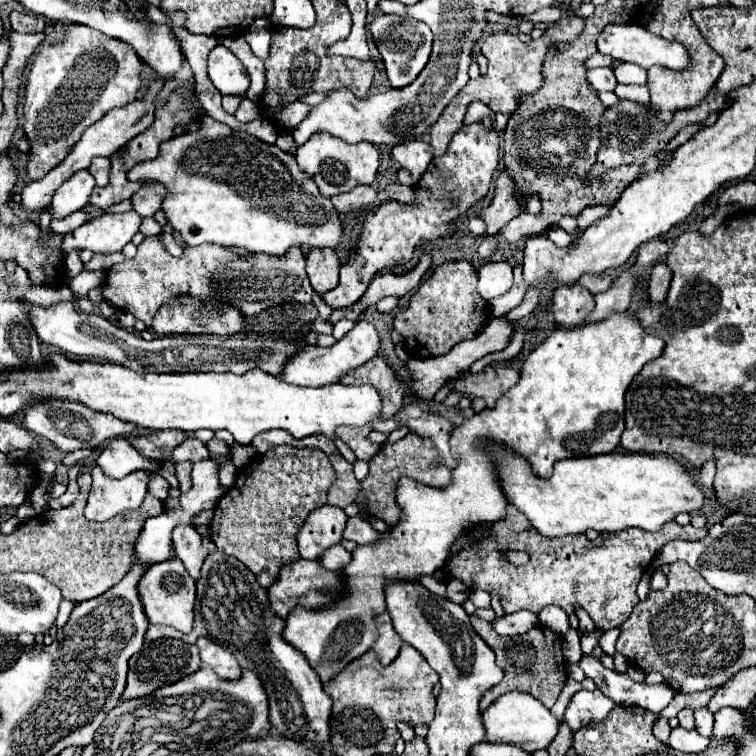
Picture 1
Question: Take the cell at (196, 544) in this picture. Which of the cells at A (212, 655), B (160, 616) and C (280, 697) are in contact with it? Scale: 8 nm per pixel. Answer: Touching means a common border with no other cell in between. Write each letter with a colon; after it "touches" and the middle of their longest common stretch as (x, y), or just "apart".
A: apart
B: touches (185, 568)
C: touches (202, 564)

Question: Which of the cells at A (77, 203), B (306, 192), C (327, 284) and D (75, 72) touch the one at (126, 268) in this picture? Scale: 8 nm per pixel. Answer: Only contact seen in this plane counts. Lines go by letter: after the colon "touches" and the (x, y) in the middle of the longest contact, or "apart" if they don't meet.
A: apart
B: touches (199, 244)
C: touches (306, 272)
D: apart

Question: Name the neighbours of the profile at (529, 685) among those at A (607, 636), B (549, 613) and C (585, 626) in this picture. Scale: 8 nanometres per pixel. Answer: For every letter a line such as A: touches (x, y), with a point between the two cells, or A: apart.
A: apart
B: touches (551, 629)
C: apart

